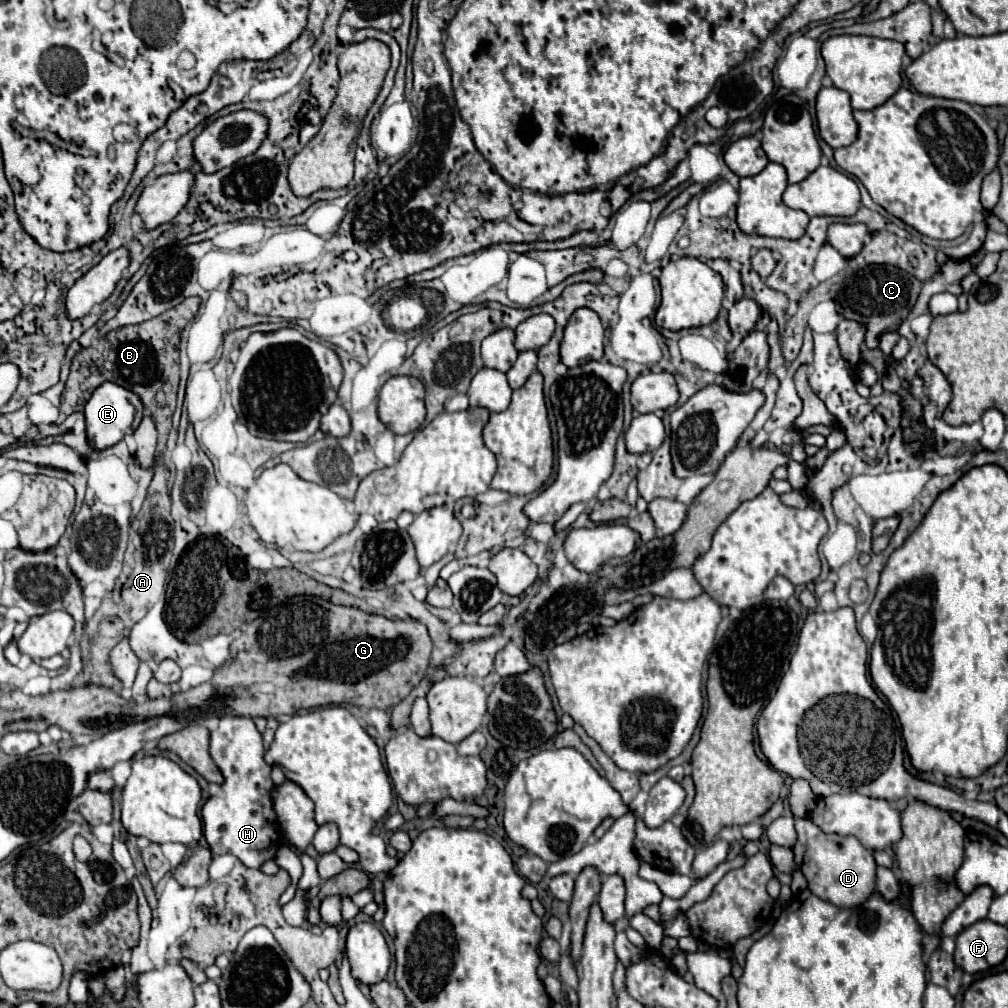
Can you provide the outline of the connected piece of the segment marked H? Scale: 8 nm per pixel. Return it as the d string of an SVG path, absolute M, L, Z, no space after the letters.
M221 716L217 728L211 732L209 754L223 774L221 790L225 796L211 796L201 808L203 836L215 854L233 854L247 868L261 868L263 862L273 860L283 836L273 810L273 782L271 766L265 764L265 748L259 730L247 716Z

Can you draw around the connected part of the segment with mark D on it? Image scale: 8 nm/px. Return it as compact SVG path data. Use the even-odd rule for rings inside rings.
M795 818L797 842L793 846L795 864L807 878L809 890L839 908L863 904L875 892L875 860L873 852L863 848L855 836L839 836L821 832L809 818Z

